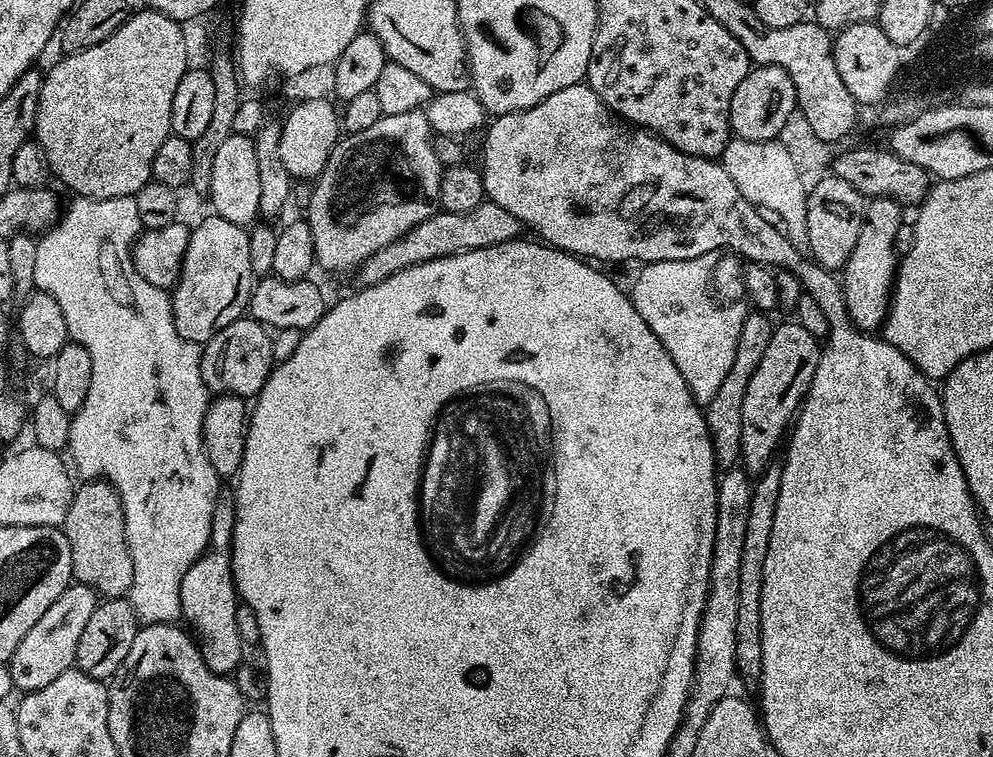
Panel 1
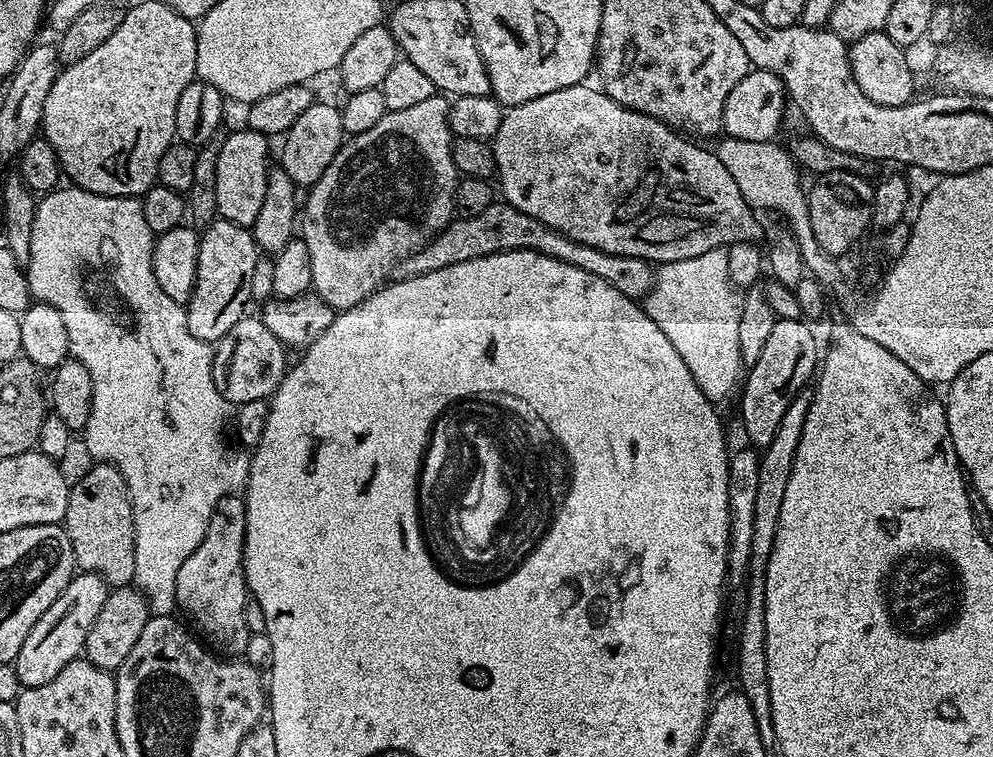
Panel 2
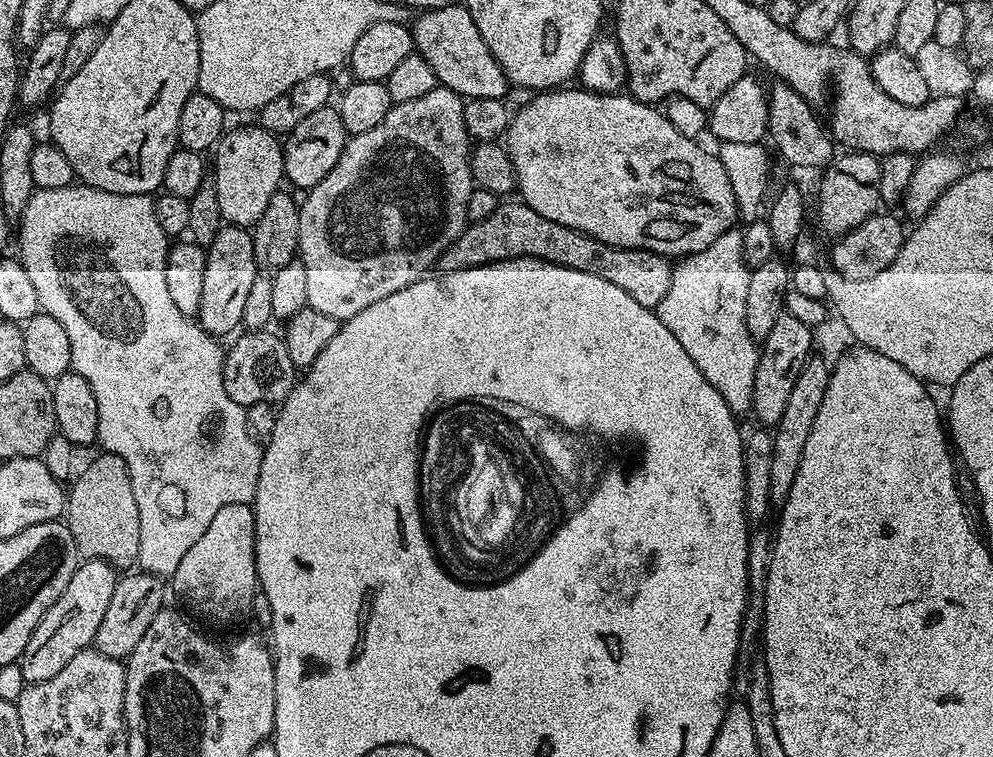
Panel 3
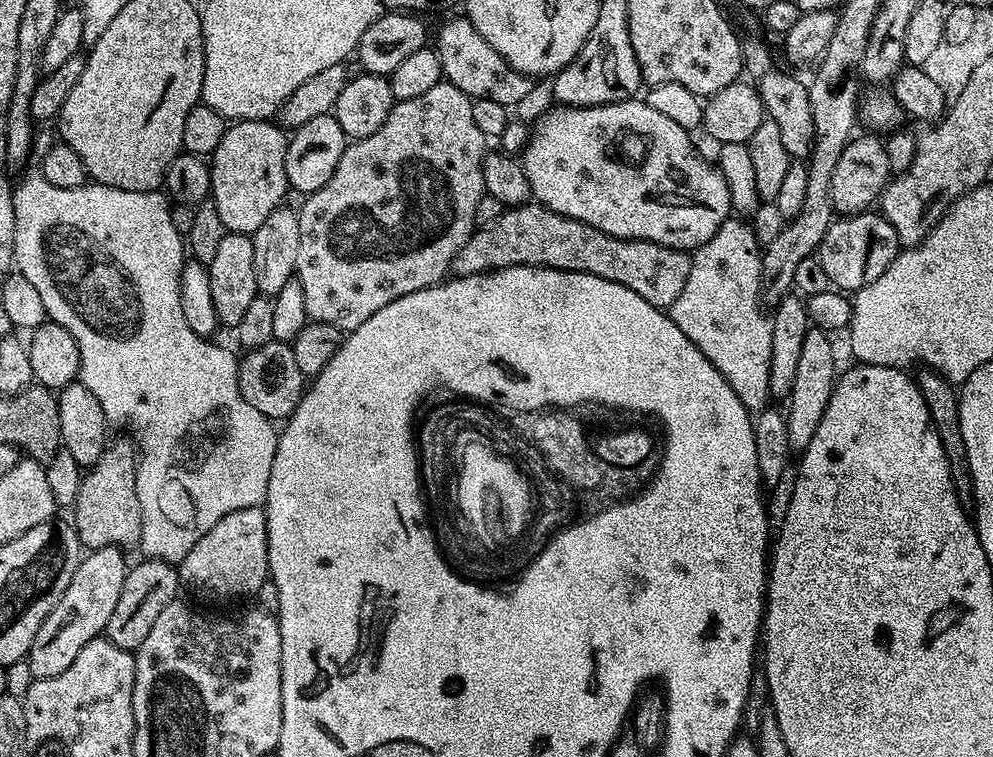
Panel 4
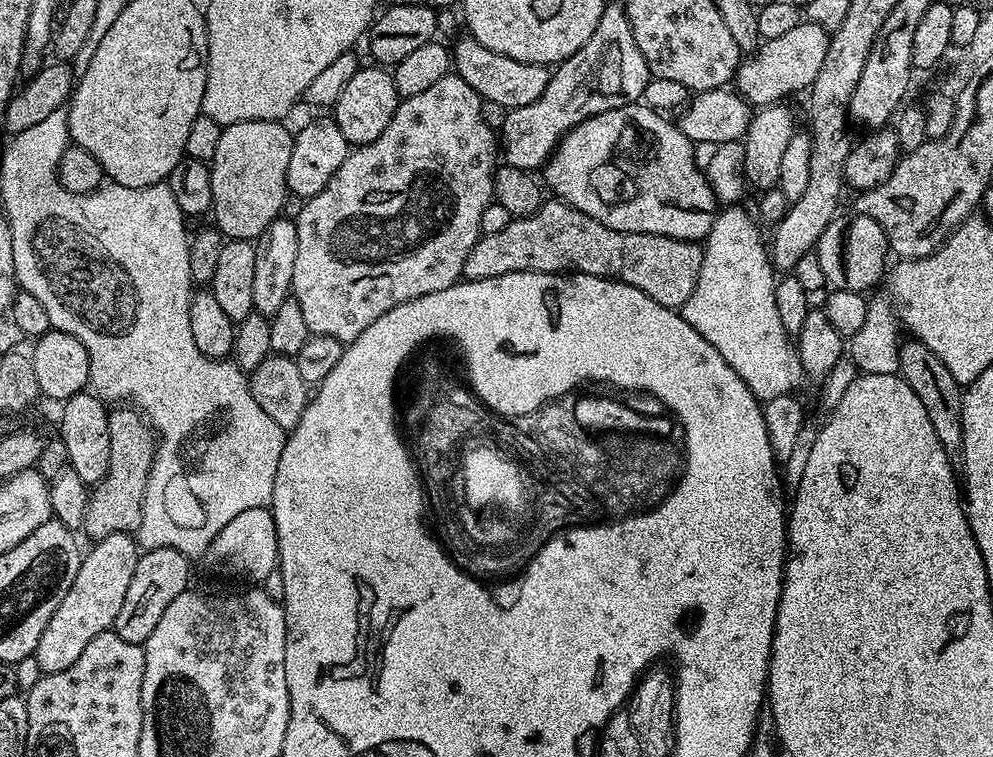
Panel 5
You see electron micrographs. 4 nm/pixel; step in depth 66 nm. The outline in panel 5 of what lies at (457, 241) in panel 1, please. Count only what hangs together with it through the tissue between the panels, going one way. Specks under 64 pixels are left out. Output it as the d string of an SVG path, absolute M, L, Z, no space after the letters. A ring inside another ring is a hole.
M555 198L543 201L535 213L509 219L498 234L481 235L464 263L464 280L485 280L507 272L555 272L571 270L586 276L603 276L642 290L663 308L683 309L696 285L702 248L699 243L619 232L601 228L594 218Z

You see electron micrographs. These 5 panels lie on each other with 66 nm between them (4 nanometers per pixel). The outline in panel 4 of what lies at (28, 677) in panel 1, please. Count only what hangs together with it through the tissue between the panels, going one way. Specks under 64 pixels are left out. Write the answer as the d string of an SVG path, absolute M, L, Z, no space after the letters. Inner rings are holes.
M94 548L81 559L66 594L58 598L58 606L50 610L46 622L34 634L34 642L26 657L30 674L37 680L54 678L82 654L86 642L97 639L110 622L114 606L118 606L118 594L122 594L122 582L129 572L129 565L124 565L125 553L119 548Z

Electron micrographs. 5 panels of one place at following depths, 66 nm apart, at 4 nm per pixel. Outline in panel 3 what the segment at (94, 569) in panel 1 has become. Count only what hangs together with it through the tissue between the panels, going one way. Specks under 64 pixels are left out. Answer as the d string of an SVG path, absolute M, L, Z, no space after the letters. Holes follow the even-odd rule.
M101 451L99 455L75 473L67 489L66 523L70 534L74 534L74 546L81 557L104 560L117 570L128 570L140 559L138 501L134 499L126 462L118 454Z

